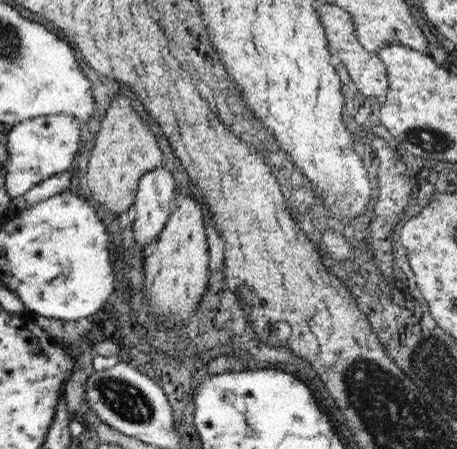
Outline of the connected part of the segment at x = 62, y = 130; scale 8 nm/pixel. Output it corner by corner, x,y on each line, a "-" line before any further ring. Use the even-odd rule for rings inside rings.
49,115
23,120
8,127
6,133
9,163
6,166
5,184
13,198
22,196
42,179
67,171
80,148
82,124
70,115

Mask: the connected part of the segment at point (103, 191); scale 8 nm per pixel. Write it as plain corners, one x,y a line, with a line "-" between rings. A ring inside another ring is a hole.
117,94
112,99
111,106
101,121
87,168
87,184
92,198
98,200
104,209
116,214
130,208
137,198
142,176
160,166
164,158
150,124
146,124
130,104
132,100
126,95

